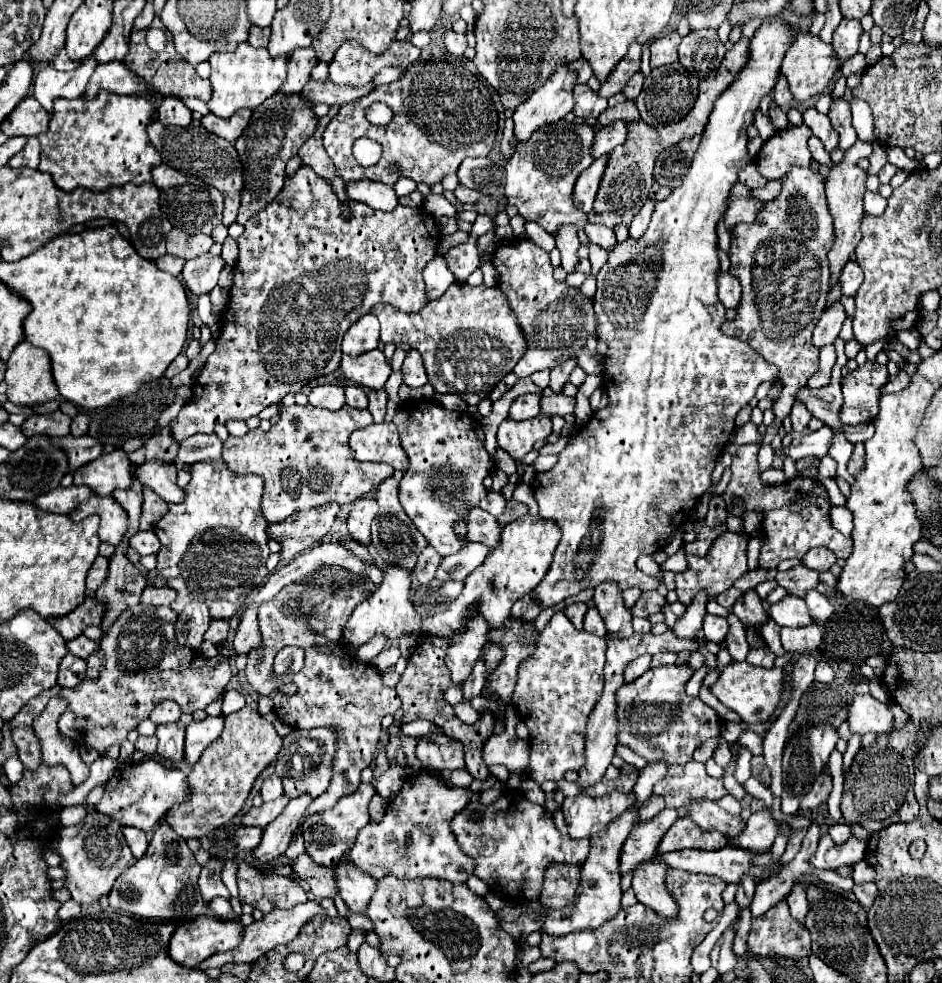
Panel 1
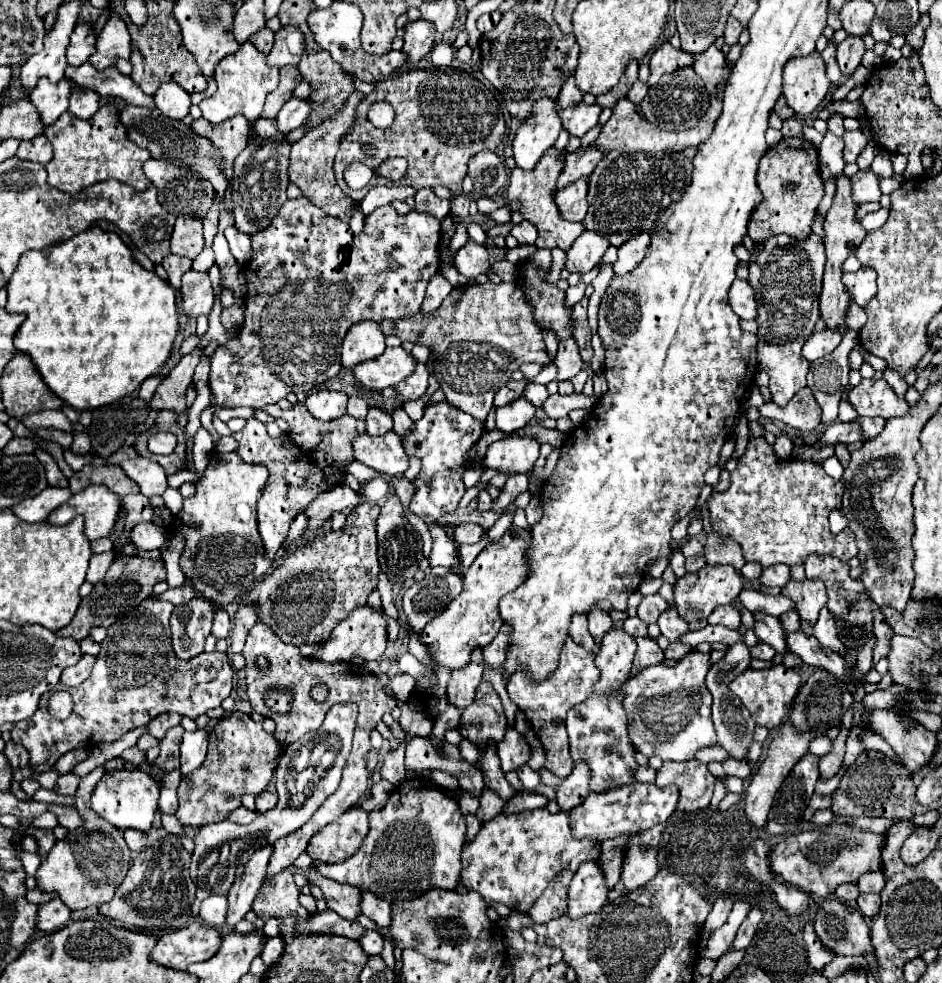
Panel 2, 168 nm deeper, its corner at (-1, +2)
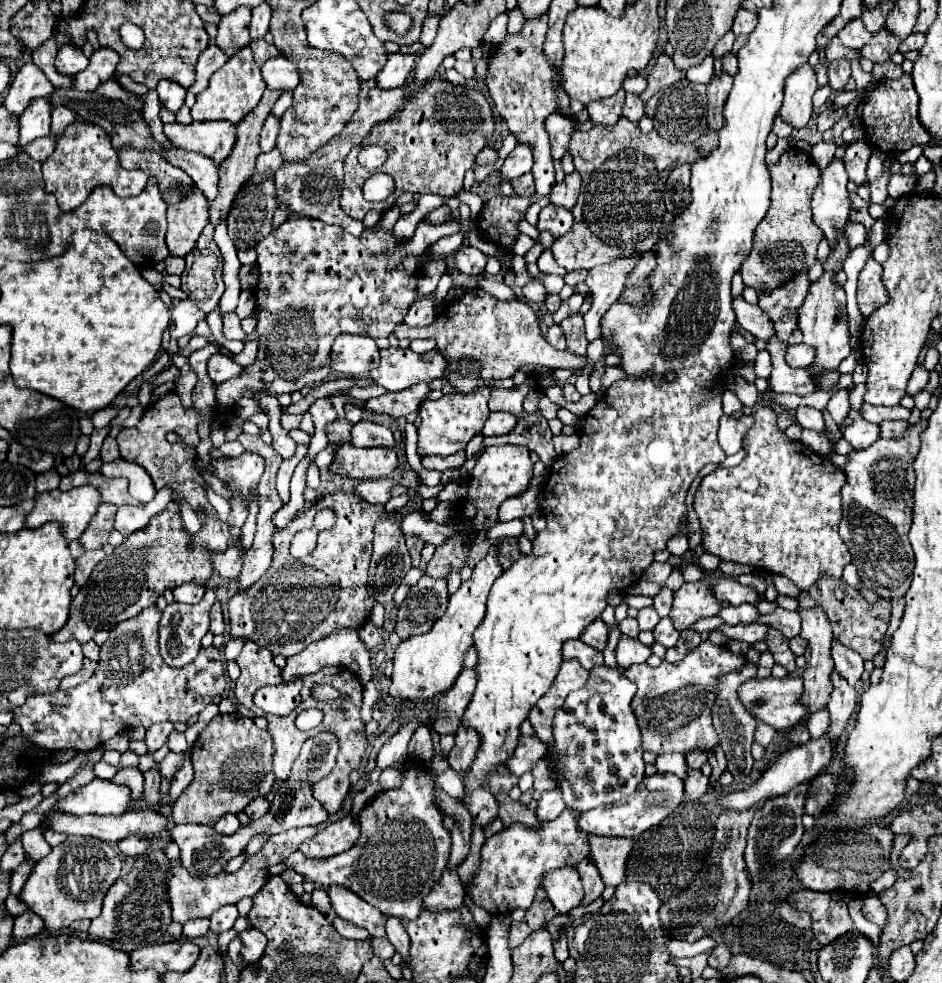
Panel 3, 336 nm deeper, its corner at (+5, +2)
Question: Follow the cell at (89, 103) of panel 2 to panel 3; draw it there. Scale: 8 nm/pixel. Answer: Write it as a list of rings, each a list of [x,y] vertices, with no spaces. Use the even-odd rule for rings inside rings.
[[[64,105],[54,107],[54,111],[52,111],[52,135],[60,135],[62,129],[66,129],[74,121],[76,121],[74,109],[66,109]]]

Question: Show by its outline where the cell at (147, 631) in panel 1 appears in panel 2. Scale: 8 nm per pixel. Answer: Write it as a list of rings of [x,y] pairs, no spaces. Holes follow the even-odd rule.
[[[150,597],[108,629],[92,675],[78,687],[64,687],[74,701],[72,713],[64,721],[48,715],[50,695],[44,695],[38,711],[28,721],[14,723],[10,731],[12,741],[28,749],[34,771],[50,771],[68,749],[90,747],[90,743],[112,743],[136,727],[146,727],[162,713],[180,713],[196,719],[220,707],[232,689],[228,655],[224,651],[212,651],[200,653],[190,661],[176,659],[170,647],[168,623],[172,609],[172,603]]]

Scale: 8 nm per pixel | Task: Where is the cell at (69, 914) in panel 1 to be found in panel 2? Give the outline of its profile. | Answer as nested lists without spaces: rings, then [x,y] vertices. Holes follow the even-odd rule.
[[[58,897],[38,907],[36,933],[52,933],[66,927],[68,923],[70,923],[70,909]]]

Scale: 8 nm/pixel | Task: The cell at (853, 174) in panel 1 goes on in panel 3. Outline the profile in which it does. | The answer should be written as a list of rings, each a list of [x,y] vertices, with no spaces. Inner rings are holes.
[[[842,233],[842,237],[838,237],[838,245],[830,251],[828,259],[824,261],[824,275],[812,283],[806,301],[800,307],[800,315],[798,315],[798,327],[804,333],[804,343],[812,345],[816,349],[816,359],[812,363],[814,371],[822,371],[822,369],[838,369],[840,361],[844,357],[848,357],[850,353],[850,331],[848,331],[848,315],[846,315],[846,293],[842,289],[842,285],[836,283],[834,273],[838,269],[842,269],[844,259],[848,257],[848,239]]]

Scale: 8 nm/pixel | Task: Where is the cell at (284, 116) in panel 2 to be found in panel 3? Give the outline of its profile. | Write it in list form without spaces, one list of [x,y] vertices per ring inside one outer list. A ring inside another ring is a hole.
[[[270,113],[264,127],[262,127],[262,135],[260,135],[260,149],[262,151],[274,149],[274,143],[278,139],[278,131],[280,131],[280,119]]]

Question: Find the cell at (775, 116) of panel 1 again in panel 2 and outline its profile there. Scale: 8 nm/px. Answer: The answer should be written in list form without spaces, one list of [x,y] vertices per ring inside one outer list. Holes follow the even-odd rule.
[[[792,117],[792,119],[786,119],[784,121],[784,127],[782,127],[782,135],[784,137],[802,137],[802,123],[796,119],[796,117]]]

